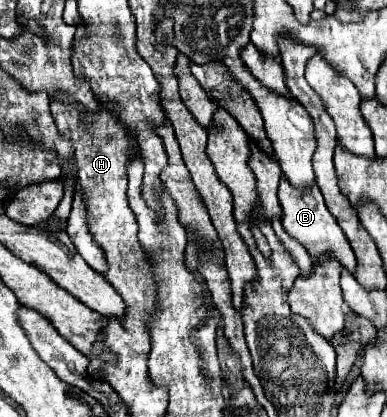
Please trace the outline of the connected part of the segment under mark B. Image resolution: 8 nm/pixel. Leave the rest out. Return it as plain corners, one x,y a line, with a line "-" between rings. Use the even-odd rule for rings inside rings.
283,178
281,186
279,186
279,202
281,202
281,208
283,208
281,224
283,224
285,232
307,248
307,252
309,252
309,256
315,264
319,264
325,256
331,256
331,258
339,260
345,270
355,274
355,268
357,268
355,254
353,254
345,234
337,226
335,218
327,210
323,196
321,196
317,186
315,186
315,190
307,190
307,194
299,194
299,190
291,190
291,184
287,184
285,178

